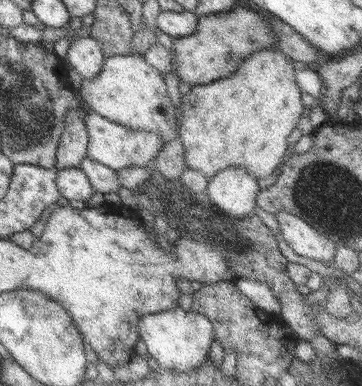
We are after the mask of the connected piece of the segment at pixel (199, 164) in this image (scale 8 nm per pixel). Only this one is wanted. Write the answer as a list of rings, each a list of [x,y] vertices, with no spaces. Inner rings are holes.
[[[262,50],[256,53],[252,53],[246,61],[238,67],[236,72],[232,73],[228,78],[223,78],[222,80],[216,80],[206,85],[196,85],[192,86],[191,90],[182,94],[181,105],[181,121],[179,129],[179,139],[181,140],[182,146],[184,147],[185,163],[187,168],[192,170],[197,170],[202,176],[206,178],[212,178],[217,172],[229,166],[235,166],[236,168],[245,168],[256,181],[260,178],[268,178],[270,174],[274,174],[276,168],[281,167],[283,161],[291,153],[291,148],[288,145],[288,136],[294,128],[297,127],[298,121],[302,116],[307,115],[308,108],[302,103],[302,98],[300,97],[300,89],[295,81],[296,70],[292,67],[292,60],[286,57],[280,50]]]

